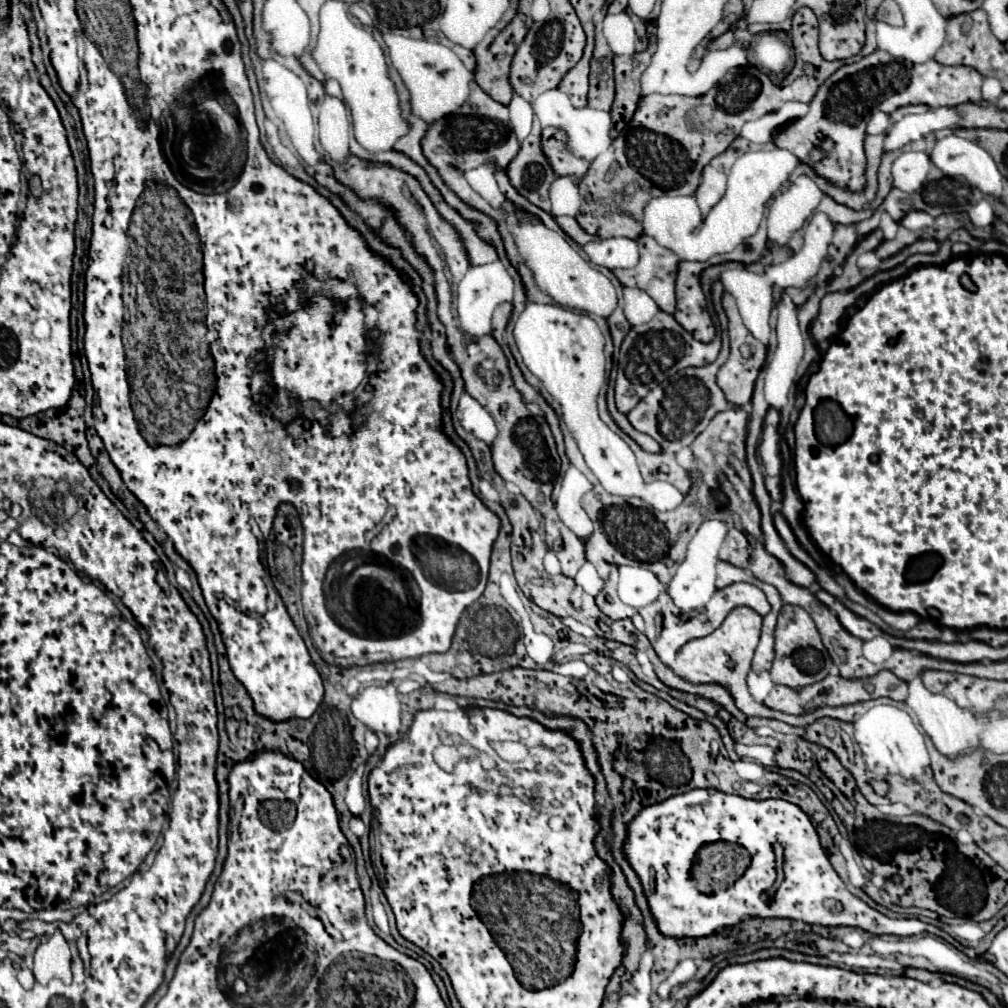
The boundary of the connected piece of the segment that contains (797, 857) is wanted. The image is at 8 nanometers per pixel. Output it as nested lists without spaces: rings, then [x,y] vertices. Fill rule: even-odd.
[[[692,790],[686,794],[678,794],[678,796],[670,796],[664,802],[652,804],[652,806],[644,806],[638,816],[628,824],[628,832],[624,838],[624,846],[622,846],[624,858],[628,860],[628,864],[634,868],[636,876],[642,882],[652,918],[658,926],[658,930],[668,936],[668,938],[702,938],[702,936],[712,936],[722,928],[728,926],[736,926],[740,924],[744,918],[790,918],[790,920],[802,920],[806,924],[818,924],[818,926],[854,926],[854,928],[862,928],[870,934],[894,934],[894,936],[916,936],[922,932],[928,934],[936,934],[940,938],[944,938],[946,942],[950,942],[952,946],[956,946],[969,958],[973,959],[973,949],[964,947],[946,934],[944,930],[932,926],[932,924],[924,924],[916,918],[902,918],[902,920],[894,920],[888,918],[884,914],[880,914],[878,910],[870,908],[866,902],[862,902],[860,898],[852,896],[846,888],[846,884],[840,880],[840,876],[834,872],[832,864],[828,862],[818,834],[810,822],[810,818],[794,804],[786,802],[786,800],[746,800],[740,796],[728,796],[724,792],[718,790]],[[718,840],[728,840],[728,842],[736,842],[740,846],[744,846],[750,856],[752,862],[748,866],[748,870],[742,874],[742,878],[738,878],[734,882],[734,886],[730,886],[728,890],[720,890],[714,894],[704,894],[700,890],[696,890],[690,884],[690,868],[696,856],[696,850],[702,844],[708,842],[718,842]],[[778,842],[784,846],[784,882],[774,898],[772,904],[766,904],[762,900],[764,892],[768,892],[774,882],[776,882],[776,862],[774,862],[774,850],[772,844]]]

